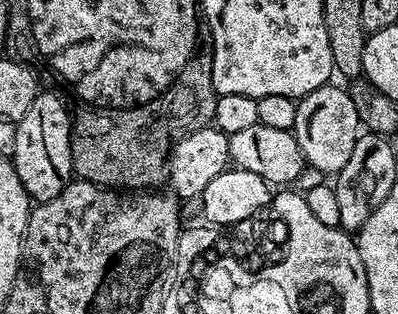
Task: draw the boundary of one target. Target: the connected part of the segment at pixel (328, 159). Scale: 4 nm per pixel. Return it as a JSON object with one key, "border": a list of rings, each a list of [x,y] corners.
{"border":[[[329,82],[297,101],[292,133],[301,148],[305,163],[326,176],[334,176],[350,160],[360,135],[360,127],[360,117],[347,89]]]}

